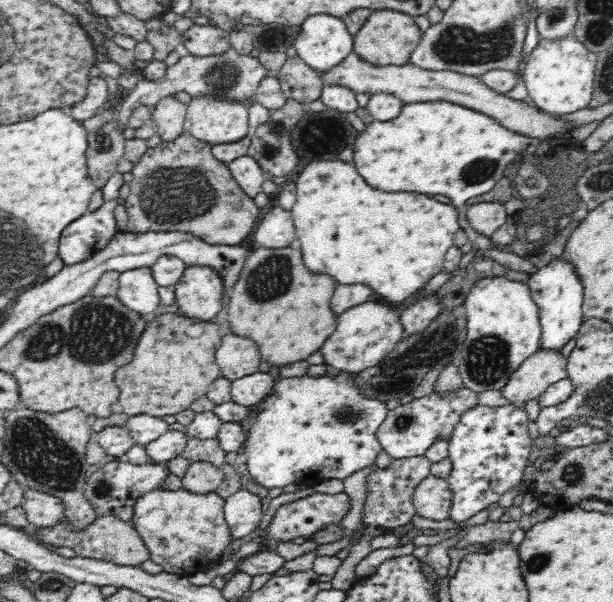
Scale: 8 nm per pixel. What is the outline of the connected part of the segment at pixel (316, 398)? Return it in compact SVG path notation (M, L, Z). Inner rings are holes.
M340 372L337 378L332 378L327 374L323 377L314 378L306 374L305 376L296 378L280 378L276 385L274 384L272 393L260 402L258 405L259 413L253 421L252 427L247 434L247 440L244 444L243 461L247 464L247 470L250 473L253 481L262 485L266 489L274 489L274 487L286 487L286 485L315 485L316 483L327 479L344 480L352 473L356 473L359 469L372 466L375 464L376 457L383 451L380 442L376 439L376 431L381 426L381 423L386 419L389 410L384 402L380 400L368 399L362 392L358 390L358 386L354 386L354 374L348 372Z

